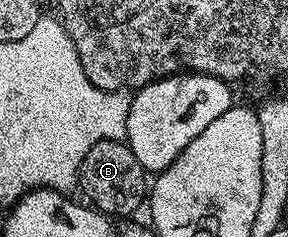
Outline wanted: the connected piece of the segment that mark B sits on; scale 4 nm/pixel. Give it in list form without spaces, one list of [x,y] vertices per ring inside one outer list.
[[[124,140],[100,141],[83,155],[83,163],[77,172],[80,192],[85,192],[84,200],[99,213],[113,219],[125,219],[147,201],[147,174],[145,168],[135,159]]]

